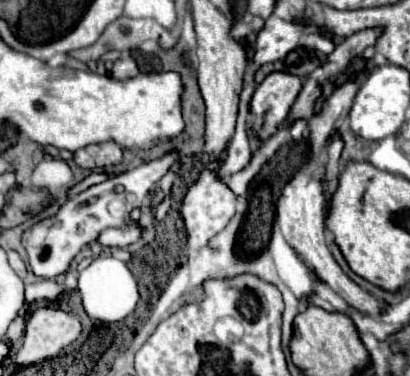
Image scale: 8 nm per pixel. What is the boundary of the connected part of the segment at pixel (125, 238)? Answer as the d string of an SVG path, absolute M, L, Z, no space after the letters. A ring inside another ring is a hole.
M128 221L124 223L124 227L118 229L104 229L98 237L98 243L102 247L126 247L134 241L140 239L140 229L138 225L130 225Z

